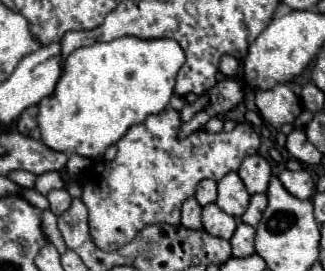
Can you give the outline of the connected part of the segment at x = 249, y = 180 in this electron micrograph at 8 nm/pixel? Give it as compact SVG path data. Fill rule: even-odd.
M261 155L245 157L237 173L243 179L243 183L251 195L267 191L267 185L271 179L271 165L265 157L261 157Z

